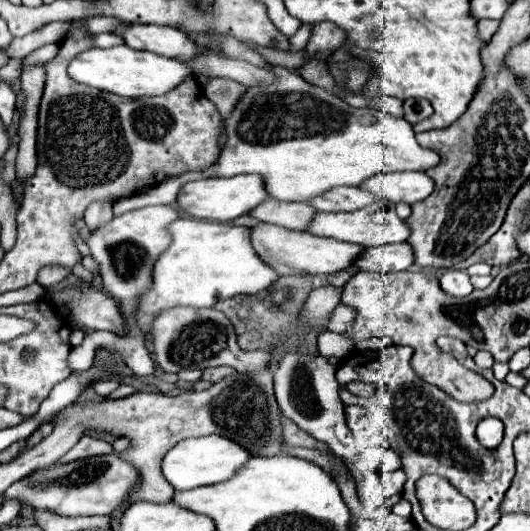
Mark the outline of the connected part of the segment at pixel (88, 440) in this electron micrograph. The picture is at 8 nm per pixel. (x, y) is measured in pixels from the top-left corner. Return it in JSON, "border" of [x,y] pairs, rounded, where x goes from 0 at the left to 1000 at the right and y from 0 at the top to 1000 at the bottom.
{"border":[[[157,819],[149,827],[149,834],[138,846],[130,846],[130,853],[123,853],[108,872],[149,868],[149,864],[164,864],[164,861],[175,861],[175,857],[198,857],[198,853],[209,853],[209,849],[213,849],[209,834],[183,827],[175,819]]]}

